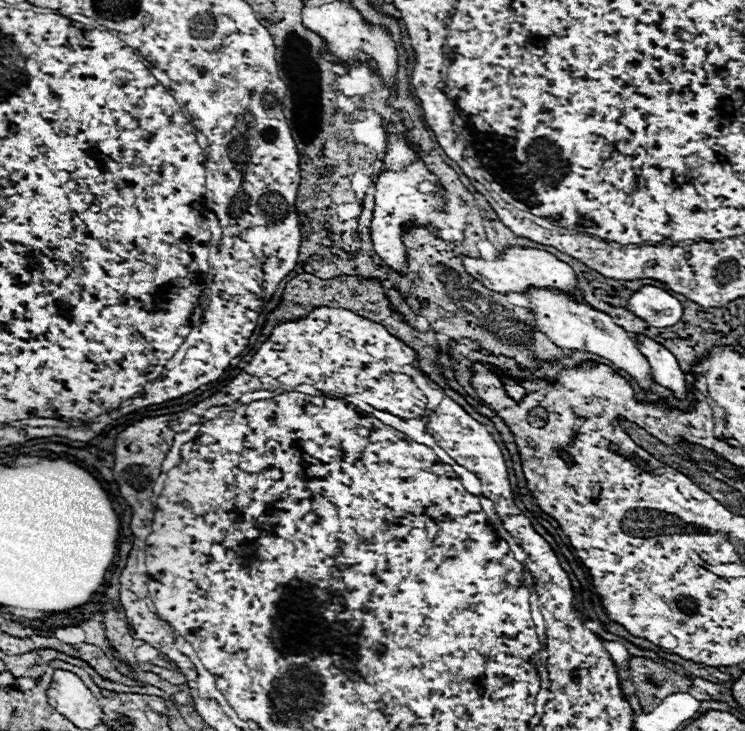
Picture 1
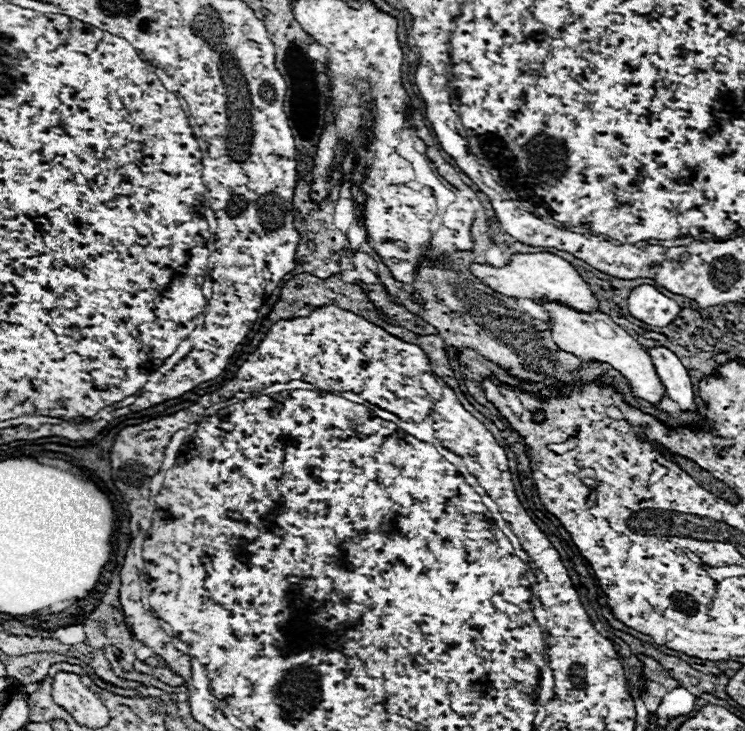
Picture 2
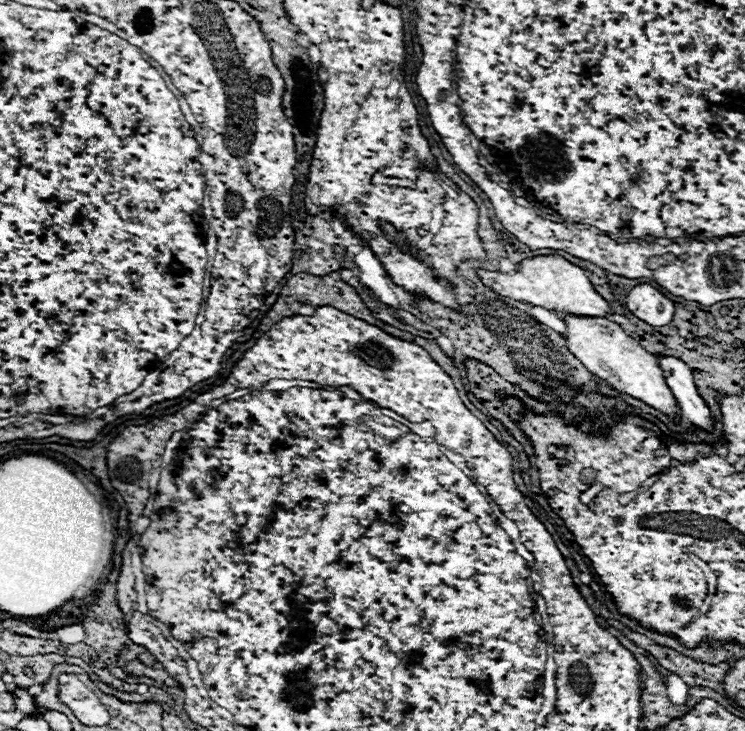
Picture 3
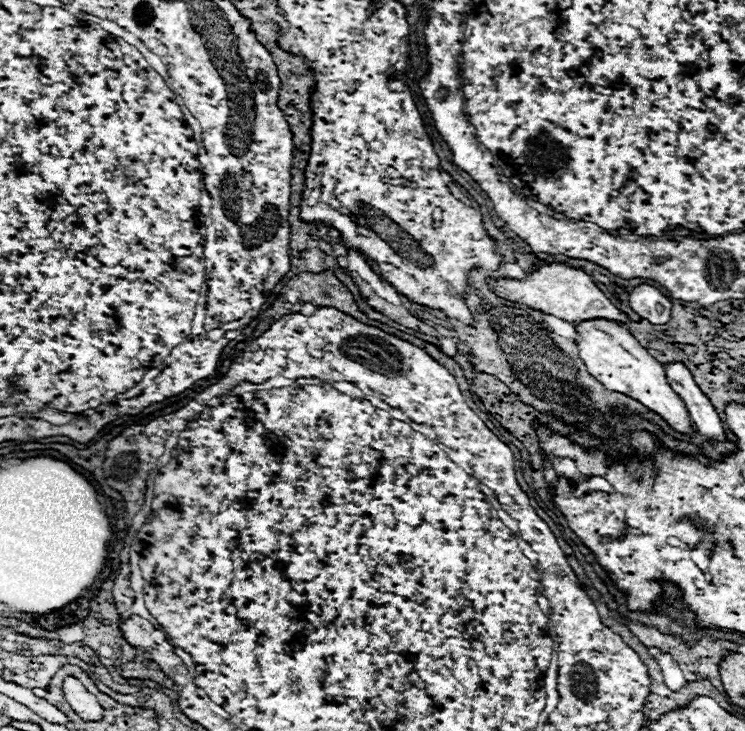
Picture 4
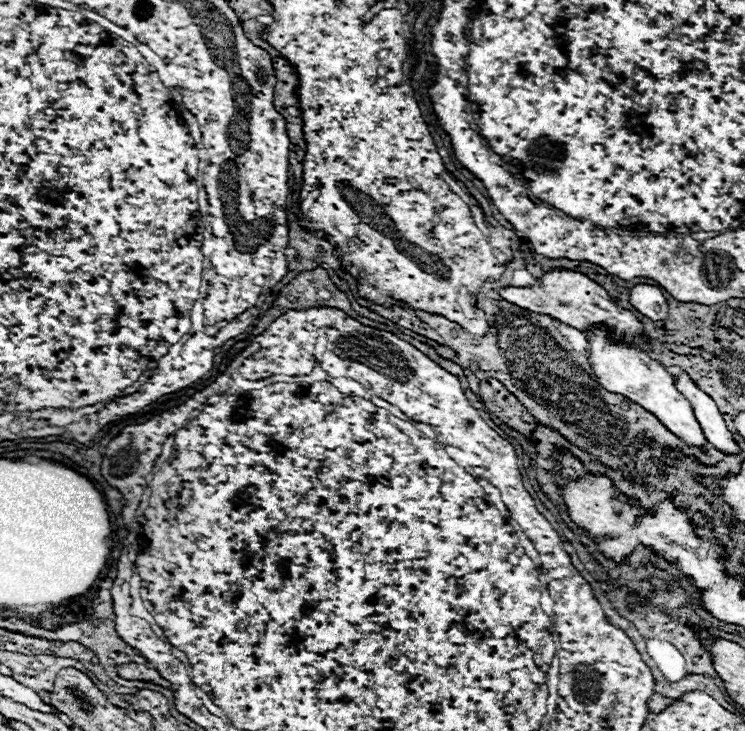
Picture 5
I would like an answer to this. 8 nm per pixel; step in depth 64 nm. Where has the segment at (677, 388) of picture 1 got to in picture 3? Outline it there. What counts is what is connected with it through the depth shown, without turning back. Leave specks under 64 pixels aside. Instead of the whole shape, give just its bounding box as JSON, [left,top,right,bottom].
[658,356,714,430]

